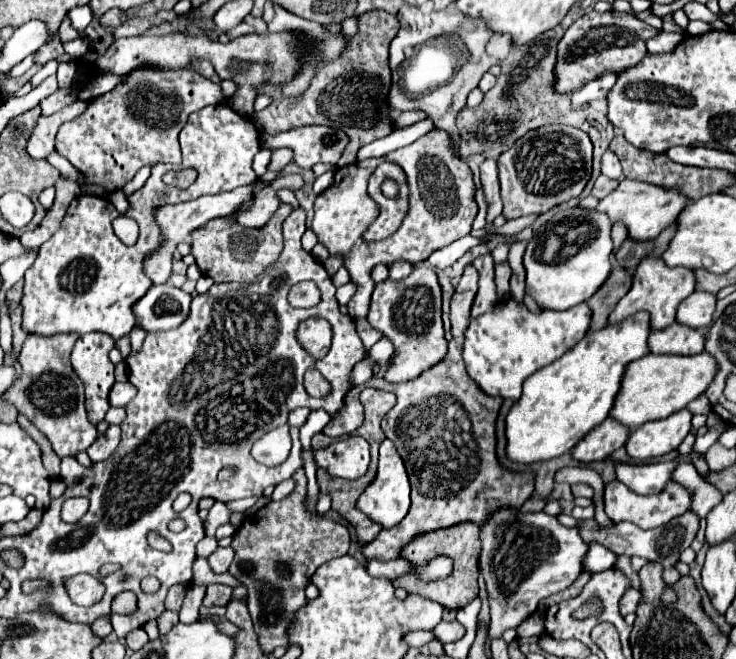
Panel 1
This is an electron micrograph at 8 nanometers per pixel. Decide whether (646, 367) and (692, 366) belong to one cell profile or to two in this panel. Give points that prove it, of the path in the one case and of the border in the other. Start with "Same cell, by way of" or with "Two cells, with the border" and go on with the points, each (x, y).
Same cell, by way of (669, 362)

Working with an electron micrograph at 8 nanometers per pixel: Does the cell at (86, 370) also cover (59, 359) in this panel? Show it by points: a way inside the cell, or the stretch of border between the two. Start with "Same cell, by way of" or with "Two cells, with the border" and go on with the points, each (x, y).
Two cells, with the border (78, 336), (78, 340), (75, 342), (70, 355), (70, 361), (75, 374), (81, 379), (84, 386), (87, 418), (96, 427)

